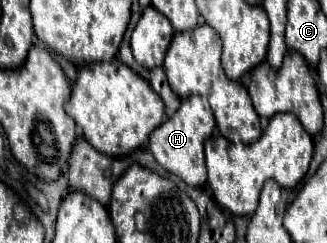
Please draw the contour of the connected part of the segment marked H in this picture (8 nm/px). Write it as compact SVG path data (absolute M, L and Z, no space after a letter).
M189 96L181 102L177 114L173 118L167 118L159 128L155 128L149 136L149 150L159 166L163 166L167 172L179 176L185 184L201 188L207 182L207 170L205 170L205 156L203 156L203 144L215 130L215 118L209 108L209 102L197 96Z

